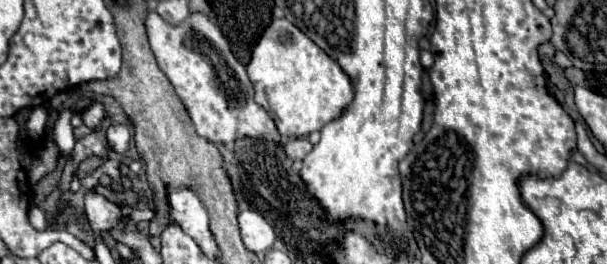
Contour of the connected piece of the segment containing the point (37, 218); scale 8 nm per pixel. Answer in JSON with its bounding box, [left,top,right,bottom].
[29,207,47,231]

